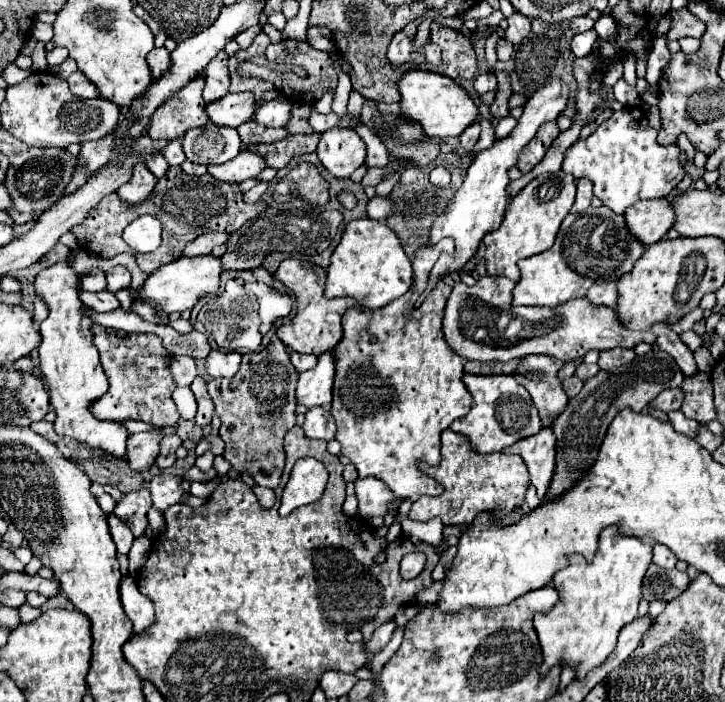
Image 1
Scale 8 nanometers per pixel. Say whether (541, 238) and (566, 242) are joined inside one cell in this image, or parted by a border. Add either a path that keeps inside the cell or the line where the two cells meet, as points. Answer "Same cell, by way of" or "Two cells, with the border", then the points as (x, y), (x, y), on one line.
Two cells, with the border (516, 282), (520, 279), (518, 262), (521, 259), (544, 253), (547, 249), (550, 249), (555, 242), (563, 219), (570, 212)

